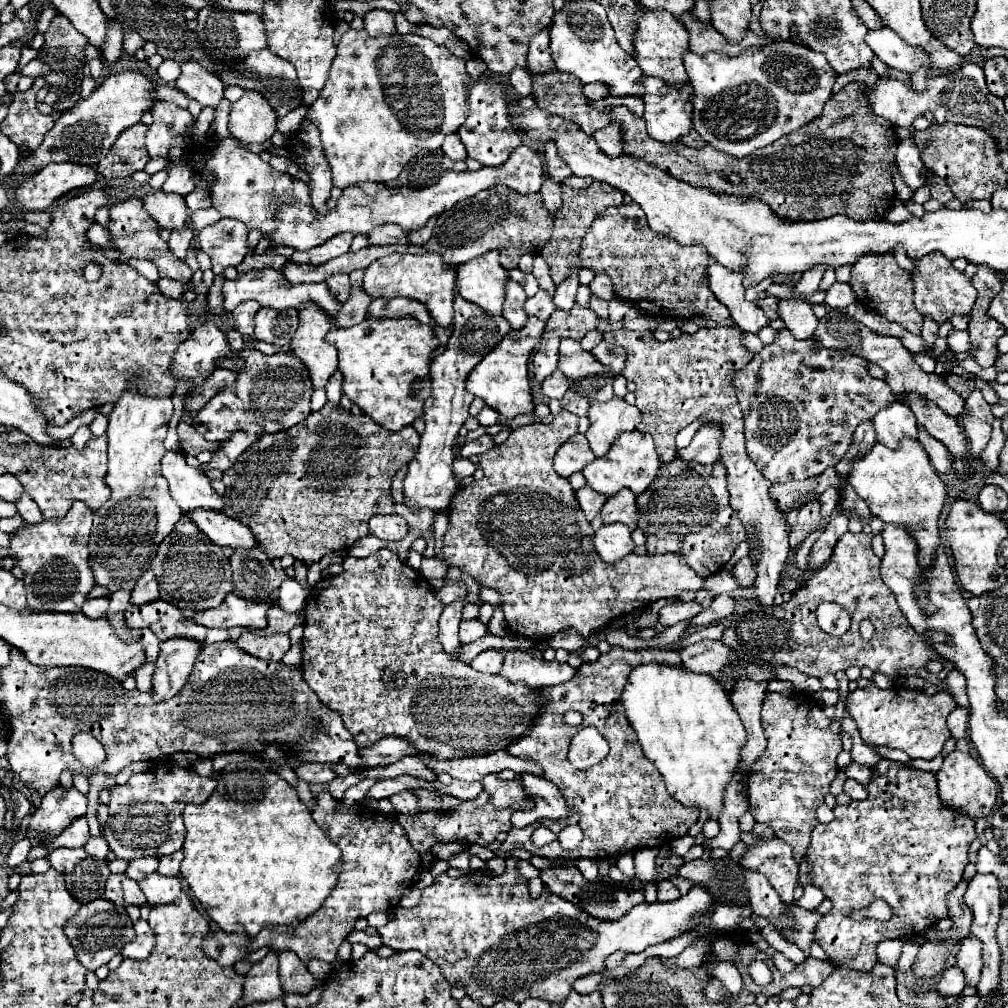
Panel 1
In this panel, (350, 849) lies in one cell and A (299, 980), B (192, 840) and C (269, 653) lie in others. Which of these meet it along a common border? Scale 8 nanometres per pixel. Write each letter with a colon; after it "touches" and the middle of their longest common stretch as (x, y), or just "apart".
A: touches (294, 953)
B: touches (331, 891)
C: apart

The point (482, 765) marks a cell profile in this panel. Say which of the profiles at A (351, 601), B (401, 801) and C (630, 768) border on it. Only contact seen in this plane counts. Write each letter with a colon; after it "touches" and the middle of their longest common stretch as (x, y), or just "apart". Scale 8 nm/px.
A: touches (460, 756)
B: apart
C: touches (525, 760)

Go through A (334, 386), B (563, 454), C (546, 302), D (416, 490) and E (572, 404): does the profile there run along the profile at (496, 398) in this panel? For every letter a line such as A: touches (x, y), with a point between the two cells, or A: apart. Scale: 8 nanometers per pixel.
A: apart
B: apart
C: touches (537, 317)
D: touches (481, 361)
E: apart

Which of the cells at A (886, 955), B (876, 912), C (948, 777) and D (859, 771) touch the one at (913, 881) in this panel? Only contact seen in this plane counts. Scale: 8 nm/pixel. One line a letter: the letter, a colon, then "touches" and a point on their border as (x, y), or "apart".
A: touches (887, 939)
B: touches (870, 917)
C: touches (950, 805)
D: touches (870, 777)

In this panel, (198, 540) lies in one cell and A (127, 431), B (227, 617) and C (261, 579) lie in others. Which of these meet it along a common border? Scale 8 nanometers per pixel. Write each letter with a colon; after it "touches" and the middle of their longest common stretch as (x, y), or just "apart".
A: touches (162, 540)
B: touches (217, 605)
C: touches (231, 575)

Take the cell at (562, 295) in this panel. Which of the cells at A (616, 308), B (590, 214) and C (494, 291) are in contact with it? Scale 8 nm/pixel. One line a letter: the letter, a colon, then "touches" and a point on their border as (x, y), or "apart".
A: apart
B: touches (569, 273)
C: apart

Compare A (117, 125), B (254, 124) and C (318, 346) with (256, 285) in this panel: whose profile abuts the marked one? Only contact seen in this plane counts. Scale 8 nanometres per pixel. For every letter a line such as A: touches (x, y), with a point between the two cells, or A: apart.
A: apart
B: apart
C: touches (320, 309)

